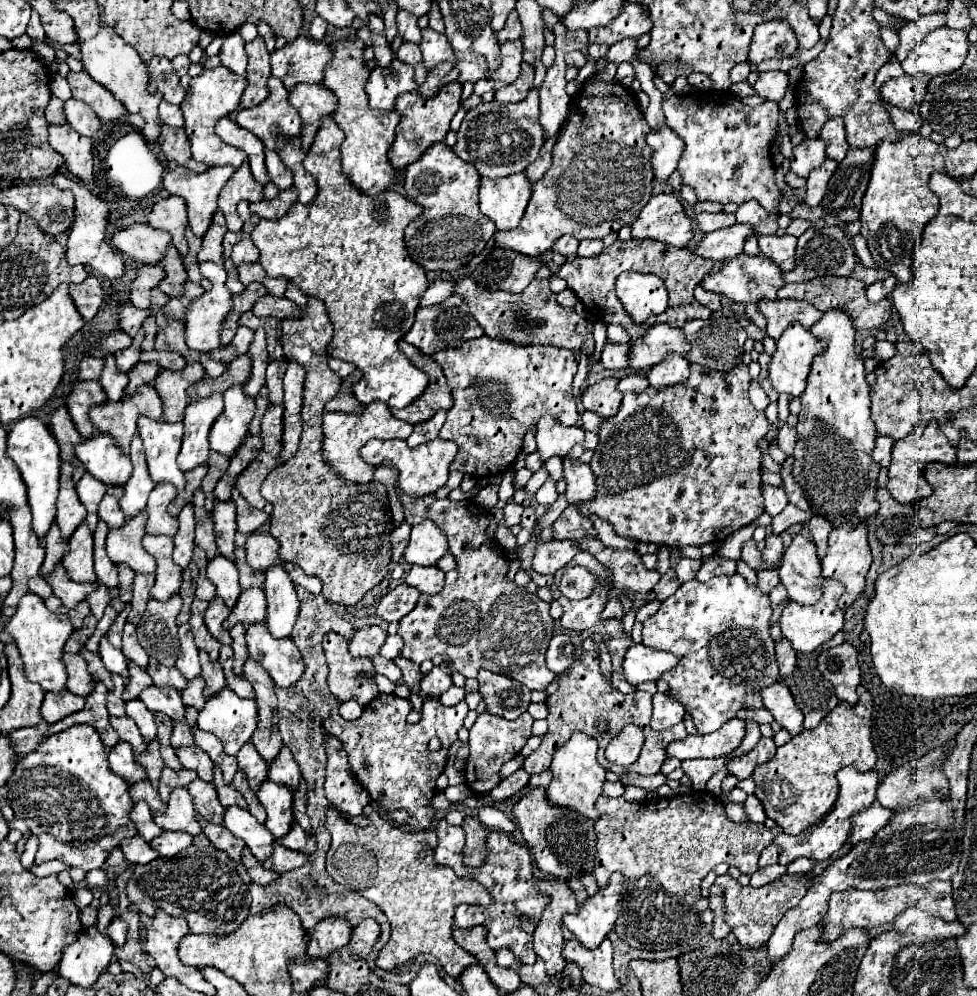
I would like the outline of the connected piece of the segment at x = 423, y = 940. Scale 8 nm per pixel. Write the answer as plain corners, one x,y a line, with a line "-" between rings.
334,808
326,812
326,830
332,834
332,846
326,858
328,874
338,884
360,892
364,898
378,904
392,924
392,936
376,960
378,968
392,970
418,954
432,954
440,960
446,974
460,978
460,972
464,972
466,966
478,964
478,960
462,950
452,938
454,910
458,904
490,906
494,904
494,898
482,884
460,878
452,868
434,862
434,848
438,844
436,832
402,832
392,820
382,818
380,814
374,814
370,824
362,828
348,822

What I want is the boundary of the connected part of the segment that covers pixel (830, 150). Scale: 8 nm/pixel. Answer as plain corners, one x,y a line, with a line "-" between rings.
842,118
828,120
820,132
820,140
826,144
826,156
830,160
836,160
836,162
844,160
848,152
848,142
846,142
846,130
844,130

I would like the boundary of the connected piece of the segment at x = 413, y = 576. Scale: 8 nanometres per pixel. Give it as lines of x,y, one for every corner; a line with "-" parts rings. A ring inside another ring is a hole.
412,566
404,582
422,594
436,594
444,588
444,576
438,566

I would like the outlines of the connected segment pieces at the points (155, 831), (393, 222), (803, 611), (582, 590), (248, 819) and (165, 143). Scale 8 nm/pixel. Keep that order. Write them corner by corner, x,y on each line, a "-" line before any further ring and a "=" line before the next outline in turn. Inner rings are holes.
136,802
134,810
130,812
130,820
136,824
138,834
144,840
148,840
148,842
152,842
156,836
162,834
162,828
158,828
154,824
154,816
152,816
152,812
150,812
150,808
148,808
146,802
=
322,118
322,128
318,130
316,140
304,160
304,168
318,180
318,198
310,206
294,204
280,220
260,220
252,232
252,242
258,246
260,264
270,278
286,278
306,296
314,296
324,302
336,332
328,344
328,354
332,358
352,362
358,366
358,370
364,372
364,378
354,384
354,396
360,400
360,404
366,406
380,400
390,408
404,408
412,404
416,396
422,396
422,390
430,384
430,378
398,350
398,340
402,340
404,334
412,328
416,310
420,306
418,300
428,288
426,270
414,264
404,246
404,230
422,214
422,208
392,190
372,198
356,190
354,184
350,184
350,180
342,174
342,140
342,130
334,118
=
824,580
824,596
820,598
820,602
812,604
812,606
802,606
796,602
790,602
780,618
780,626
782,626
782,634
792,642
792,648
800,654
810,654
814,652
818,646
822,646
824,642
828,642
836,632
842,630
844,624
844,610
838,608
838,598
844,594
844,588
838,580
=
576,566
576,568
570,568
566,572
566,582
560,582
558,592
570,600
582,600
582,598
588,598
592,594
594,586
596,586
594,576
586,568
=
226,808
224,826
236,838
242,838
246,842
246,846
250,848
250,852
260,862
264,862
266,858
270,858
270,854
274,852
274,840
276,838
248,810
242,810
242,808
=
162,126
162,152
168,158
168,162
174,162
178,166
186,166
194,172
204,172
210,166
192,160
190,156
190,144
184,128
172,128
172,126

